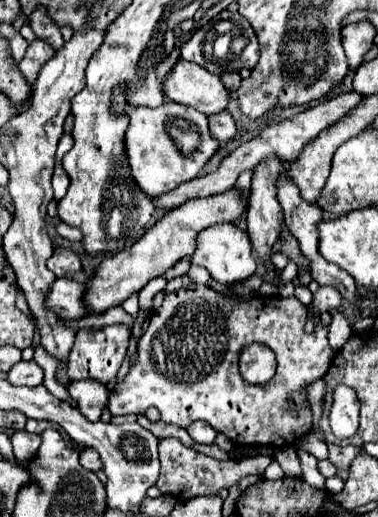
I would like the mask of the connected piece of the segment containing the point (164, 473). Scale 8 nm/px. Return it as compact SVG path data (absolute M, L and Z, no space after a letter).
M169 437L169 439L161 439L161 443L159 443L159 461L161 461L161 475L157 481L157 489L163 495L191 499L191 497L213 497L221 489L233 487L239 479L243 479L247 475L263 475L271 457L255 455L255 457L243 457L239 461L215 461L213 457L201 455L195 449L185 447L179 439Z

